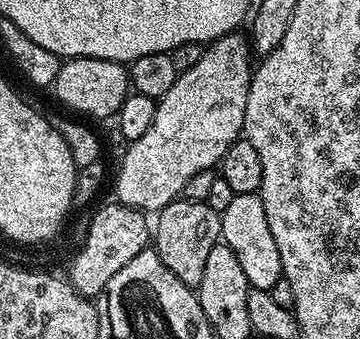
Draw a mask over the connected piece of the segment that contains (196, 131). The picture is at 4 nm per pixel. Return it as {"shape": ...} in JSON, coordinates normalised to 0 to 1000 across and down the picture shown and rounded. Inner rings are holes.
{"shape":[[[686,100],[622,103],[575,130],[561,168],[550,168],[550,183],[528,192],[528,204],[497,212],[481,251],[439,295],[417,381],[406,381],[406,392],[394,392],[383,416],[353,425],[356,448],[347,451],[344,472],[333,481],[333,507],[322,516],[319,596],[378,622],[439,628],[486,587],[503,584],[517,558],[517,534],[528,534],[539,510],[592,501],[628,440],[639,440],[644,419],[669,407],[683,345],[683,286],[694,274],[703,206],[706,153]]]}

